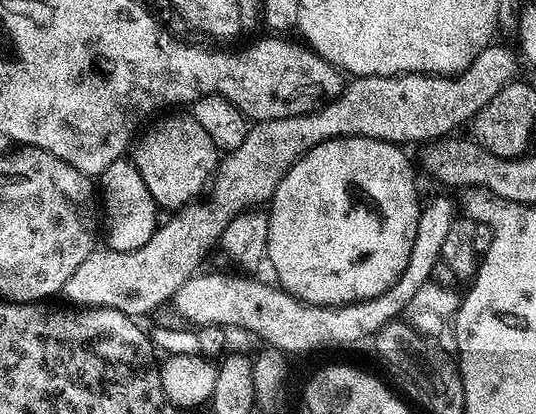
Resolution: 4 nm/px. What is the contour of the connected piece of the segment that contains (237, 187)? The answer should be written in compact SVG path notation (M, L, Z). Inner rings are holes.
M499 43L487 45L476 59L462 73L453 75L435 75L432 73L399 73L397 77L354 77L343 88L342 94L332 99L320 109L311 113L285 117L284 119L268 119L251 124L244 135L244 143L240 147L229 150L219 160L214 170L212 188L201 199L195 199L181 209L171 212L168 223L158 227L152 237L142 247L132 251L116 251L107 247L95 247L88 259L76 267L72 279L68 279L64 290L69 304L74 307L108 307L116 311L124 311L124 315L142 319L145 313L158 309L169 302L180 291L180 287L189 277L195 276L203 268L202 260L210 253L210 248L217 246L224 235L224 227L236 219L236 215L262 207L274 196L276 187L284 175L312 147L325 141L341 137L367 137L377 141L390 141L399 147L405 141L422 141L429 143L443 137L451 136L455 131L474 120L474 117L508 84L515 80L514 57Z

